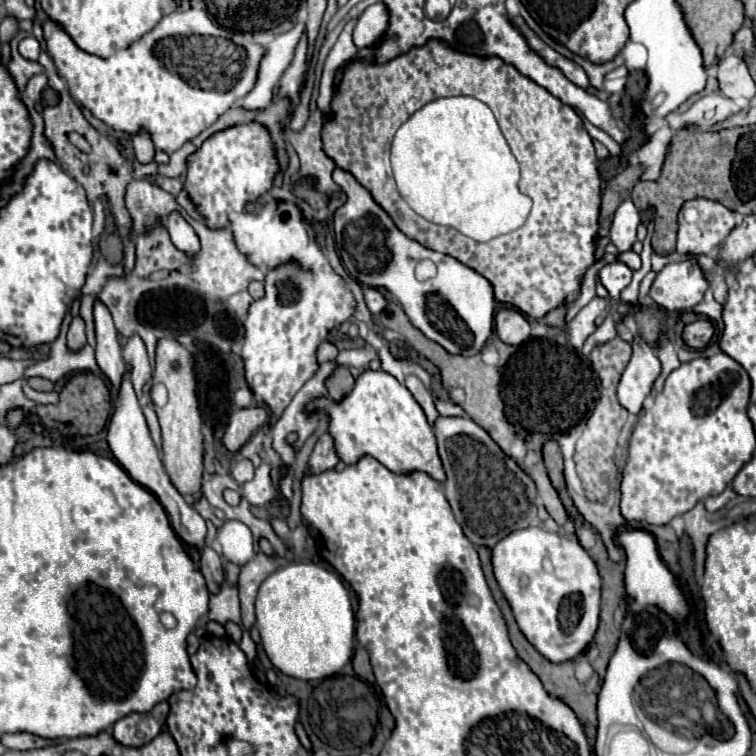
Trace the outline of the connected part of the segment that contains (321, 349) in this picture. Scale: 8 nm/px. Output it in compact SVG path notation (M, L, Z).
M326 341L318 345L318 351L316 351L316 359L318 359L318 363L334 361L336 355L338 355L338 349L336 349L334 345L330 345L330 343L326 343Z

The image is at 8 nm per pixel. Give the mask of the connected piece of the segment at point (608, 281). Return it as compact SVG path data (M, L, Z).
M620 261L608 263L598 271L598 281L608 289L610 293L610 303L612 309L616 307L616 303L620 301L620 291L630 283L632 279L632 269Z

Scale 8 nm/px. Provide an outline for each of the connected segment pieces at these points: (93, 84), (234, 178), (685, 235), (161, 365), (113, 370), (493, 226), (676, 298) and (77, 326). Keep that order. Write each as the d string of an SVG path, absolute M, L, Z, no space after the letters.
M202 9L174 11L166 15L152 31L142 35L130 47L114 53L108 59L90 55L82 51L72 37L52 19L42 19L46 51L52 57L58 75L64 77L68 91L76 103L90 109L94 117L104 121L114 131L122 131L134 137L140 131L146 131L156 149L164 153L178 151L186 141L200 135L208 129L222 113L226 113L234 103L238 103L256 83L256 63L264 55L264 47L252 43L244 35L234 35L216 25L210 15Z
M246 123L228 131L216 133L188 159L186 191L206 217L208 227L226 227L230 211L244 211L248 201L258 199L272 187L272 179L278 171L274 147L266 127L258 123Z
M710 199L686 201L678 221L680 255L708 255L736 227L736 213Z
M162 337L156 345L154 377L168 387L168 403L156 409L162 429L162 463L170 477L170 483L186 499L188 505L196 505L202 499L202 459L204 459L204 435L202 435L202 411L198 403L198 381L194 373L194 355L184 349L176 339Z
M94 301L94 327L96 327L96 361L102 373L110 379L114 389L120 387L120 379L124 375L124 359L122 349L116 337L116 327L112 323L112 315L102 301Z
M442 97L426 103L396 131L390 155L400 195L406 197L406 203L418 215L432 223L444 223L476 241L488 241L514 231L528 217L532 201L518 191L518 161L510 153L508 143L504 143L492 111L474 97Z
M696 259L668 263L654 279L650 297L668 311L686 311L696 307L706 291L706 279Z
M74 317L70 331L68 331L68 349L70 351L80 351L86 345L86 335L84 335L84 321L80 317Z

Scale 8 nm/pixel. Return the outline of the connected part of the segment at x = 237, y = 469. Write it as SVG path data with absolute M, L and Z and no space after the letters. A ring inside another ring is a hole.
M240 459L234 467L232 467L232 477L236 479L236 483L246 483L254 477L254 465L250 459Z

